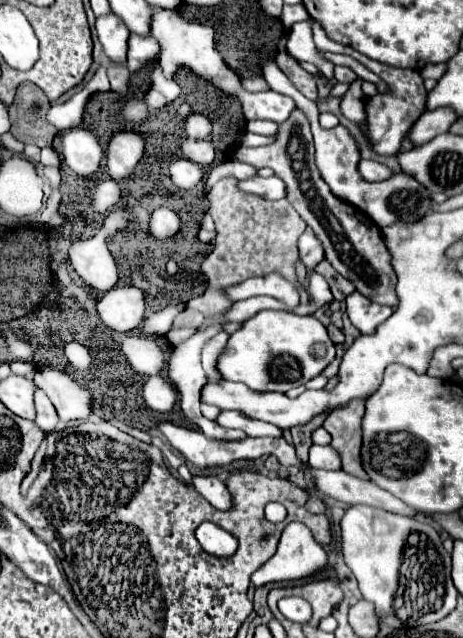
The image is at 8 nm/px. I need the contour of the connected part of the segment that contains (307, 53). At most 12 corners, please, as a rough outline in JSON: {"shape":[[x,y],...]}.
{"shape":[[310,23],[292,25],[286,49],[332,79],[334,65],[318,57]]}

